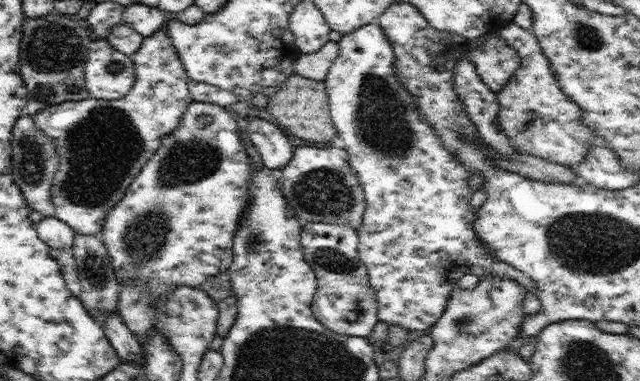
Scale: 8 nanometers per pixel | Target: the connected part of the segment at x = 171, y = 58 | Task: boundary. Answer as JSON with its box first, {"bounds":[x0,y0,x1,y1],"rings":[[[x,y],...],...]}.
{"bounds":[34,27,193,235],"rings":[[[166,27],[143,37],[138,52],[135,52],[132,58],[135,63],[136,80],[124,98],[103,101],[89,96],[78,102],[68,101],[48,106],[34,116],[38,129],[52,138],[60,157],[57,174],[54,174],[50,188],[55,215],[74,229],[75,234],[98,235],[102,232],[110,210],[122,200],[130,183],[142,170],[146,161],[156,153],[162,137],[178,127],[184,111],[193,101],[189,89],[190,78],[178,57],[176,47],[172,45]]]}

